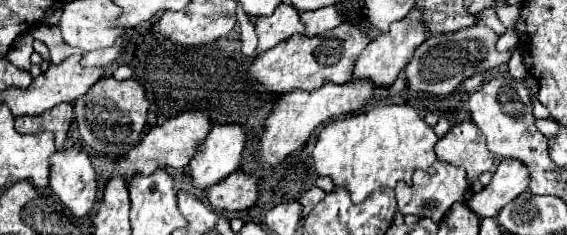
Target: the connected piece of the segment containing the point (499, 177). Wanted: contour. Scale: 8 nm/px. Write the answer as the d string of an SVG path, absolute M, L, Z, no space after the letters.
M501 159L491 183L469 199L471 211L479 217L497 217L507 201L515 199L519 193L527 191L531 183L531 171L519 159Z

